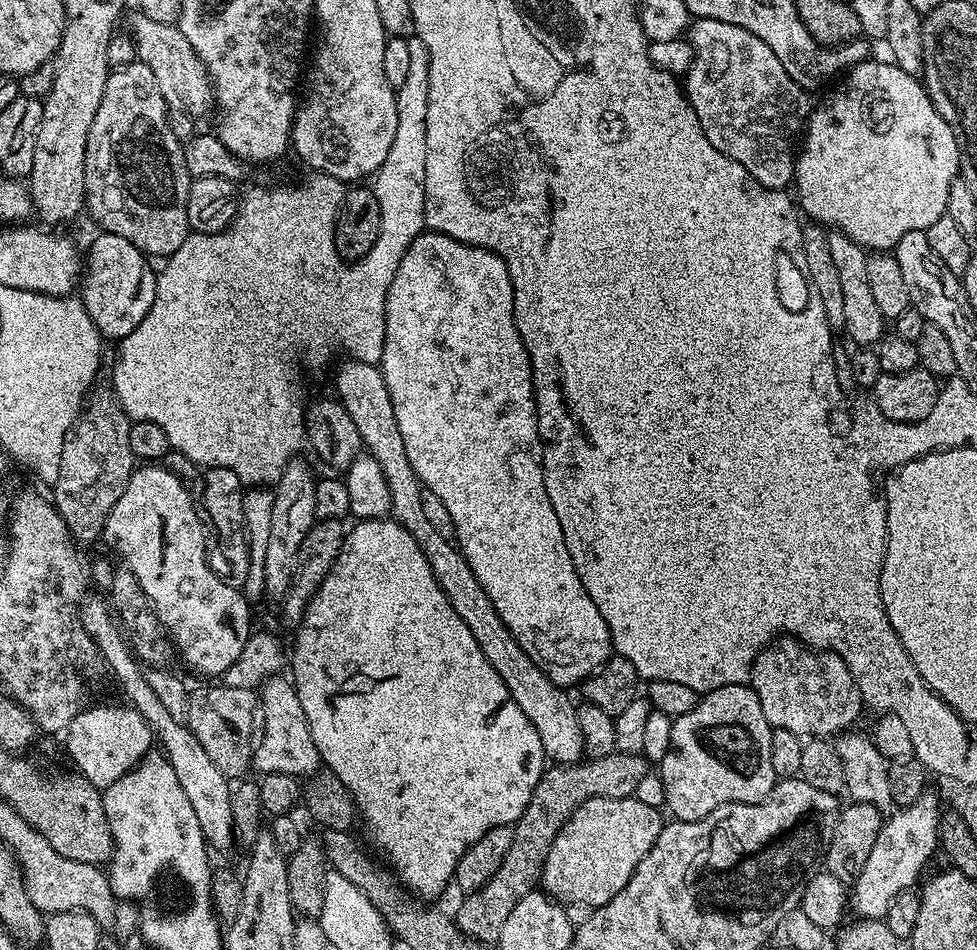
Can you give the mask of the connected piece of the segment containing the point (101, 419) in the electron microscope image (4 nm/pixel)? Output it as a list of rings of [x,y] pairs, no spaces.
[[[108,396],[94,401],[92,405],[89,403],[76,417],[72,431],[62,446],[58,482],[50,488],[51,499],[72,532],[73,540],[81,545],[101,539],[110,510],[118,498],[122,498],[122,490],[126,490],[134,471],[134,457],[130,450],[130,426],[133,421],[124,413],[120,401]]]

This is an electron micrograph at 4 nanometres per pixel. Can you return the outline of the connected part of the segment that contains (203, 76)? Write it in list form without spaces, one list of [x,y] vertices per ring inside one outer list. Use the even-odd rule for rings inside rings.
[[[139,14],[133,16],[130,35],[136,44],[136,59],[154,70],[158,78],[158,90],[162,90],[162,98],[168,103],[169,109],[180,110],[193,118],[206,115],[214,108],[212,79],[208,76],[206,66],[198,58],[194,46],[190,46],[176,24],[154,22],[154,18]]]

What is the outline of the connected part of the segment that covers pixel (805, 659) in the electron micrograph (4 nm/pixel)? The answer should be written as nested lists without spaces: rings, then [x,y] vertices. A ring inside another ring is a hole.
[[[795,638],[777,639],[758,654],[752,664],[750,687],[758,694],[762,714],[772,729],[790,730],[801,738],[843,733],[862,713],[860,691],[844,659],[831,650],[807,647]]]

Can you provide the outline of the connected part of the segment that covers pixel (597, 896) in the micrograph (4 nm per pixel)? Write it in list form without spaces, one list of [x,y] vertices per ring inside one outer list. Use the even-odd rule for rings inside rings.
[[[595,796],[582,802],[582,806],[578,806],[572,817],[558,830],[546,854],[542,877],[543,891],[565,906],[588,904],[589,909],[601,908],[606,902],[610,902],[610,898],[614,898],[614,894],[618,894],[618,890],[622,890],[622,886],[626,886],[626,882],[630,882],[638,862],[642,862],[650,846],[658,842],[658,834],[666,823],[665,817],[662,818],[660,815],[662,815],[661,809],[645,806],[642,802],[638,802],[635,796],[626,798]]]

